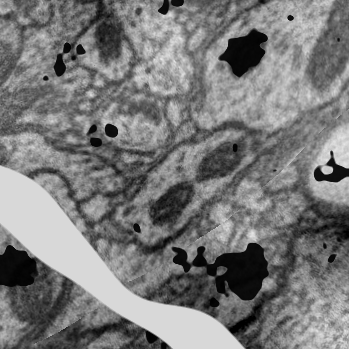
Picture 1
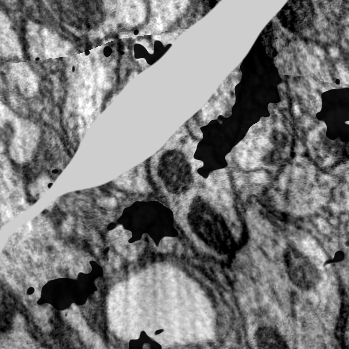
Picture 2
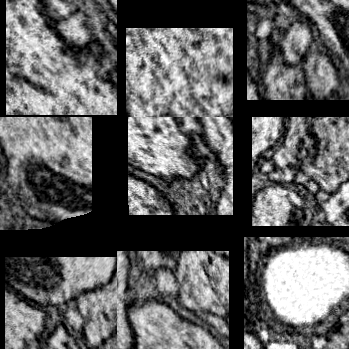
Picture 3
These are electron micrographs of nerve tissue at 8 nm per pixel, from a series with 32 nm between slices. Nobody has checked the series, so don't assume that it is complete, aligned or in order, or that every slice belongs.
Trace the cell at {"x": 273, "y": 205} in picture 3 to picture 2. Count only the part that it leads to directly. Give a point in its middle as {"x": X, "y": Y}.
{"x": 262, "y": 146}

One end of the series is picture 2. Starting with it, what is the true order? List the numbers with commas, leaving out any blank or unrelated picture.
2, 1, 3

